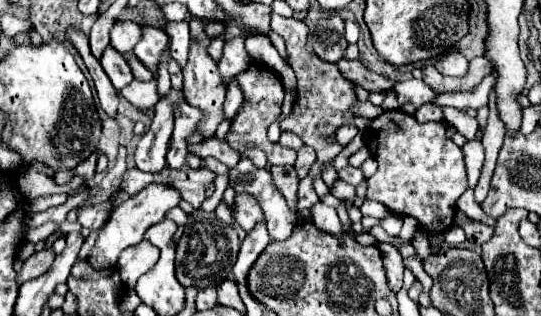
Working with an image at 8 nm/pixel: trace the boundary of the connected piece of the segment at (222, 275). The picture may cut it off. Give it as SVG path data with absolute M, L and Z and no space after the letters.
M193 211L185 225L183 237L177 243L177 259L175 259L177 281L185 287L197 287L197 289L217 287L231 273L233 263L237 261L237 251L239 251L239 239L237 231L231 225L225 225L221 219L215 217L215 213Z

